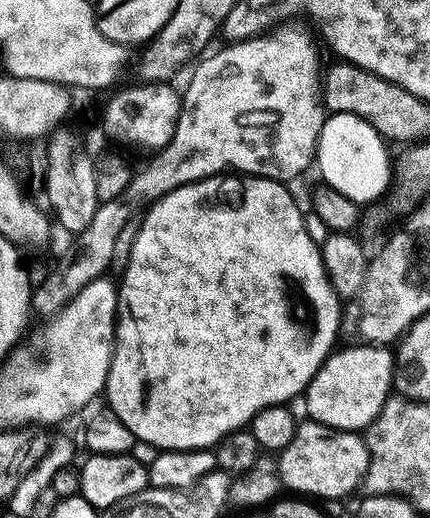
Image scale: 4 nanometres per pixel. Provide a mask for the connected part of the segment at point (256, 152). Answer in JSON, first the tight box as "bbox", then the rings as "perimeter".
{"bbox":[32,32,327,316],"perimeter":[[[270,32],[259,38],[248,38],[242,42],[231,42],[222,45],[222,50],[214,52],[210,58],[202,57],[200,61],[193,67],[193,75],[189,78],[185,90],[181,94],[181,111],[179,112],[179,120],[175,124],[175,136],[171,136],[171,140],[161,150],[156,151],[152,155],[153,159],[146,164],[140,171],[134,173],[133,179],[127,184],[127,188],[123,188],[123,192],[119,192],[119,196],[115,196],[115,200],[107,200],[98,205],[95,216],[91,216],[91,224],[87,224],[87,228],[83,228],[81,234],[76,235],[72,239],[73,247],[62,256],[57,262],[57,267],[42,280],[33,286],[33,304],[32,309],[37,310],[41,314],[53,316],[61,311],[71,300],[75,300],[75,296],[79,296],[79,292],[83,292],[83,288],[87,284],[91,284],[91,280],[102,277],[113,265],[113,253],[115,252],[115,239],[119,237],[119,231],[123,229],[123,224],[127,224],[127,219],[136,214],[141,214],[146,208],[159,201],[163,196],[167,196],[167,192],[175,192],[175,188],[183,188],[183,184],[191,184],[198,182],[204,178],[214,178],[216,174],[226,172],[236,172],[241,176],[252,176],[255,178],[270,178],[276,182],[292,183],[292,178],[297,178],[305,169],[314,165],[317,156],[317,141],[320,138],[320,130],[327,117],[327,111],[321,101],[321,82],[323,80],[323,66],[317,63],[317,50],[305,38],[296,38],[293,34],[277,34],[281,32]]]}

